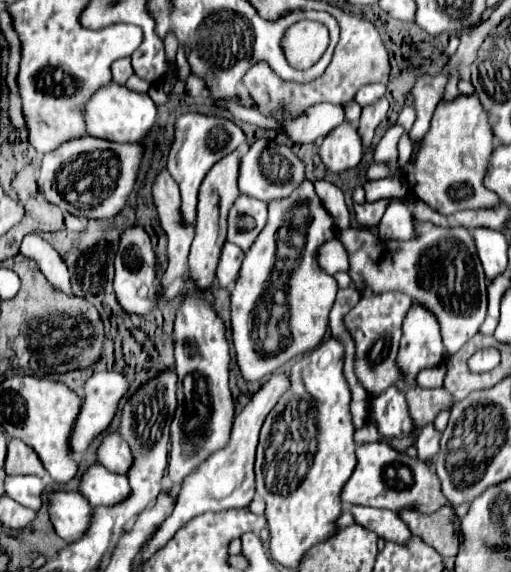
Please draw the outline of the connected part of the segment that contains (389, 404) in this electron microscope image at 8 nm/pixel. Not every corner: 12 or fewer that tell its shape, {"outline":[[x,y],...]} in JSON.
{"outline":[[396,387],[372,403],[380,433],[400,437],[412,431],[406,397]]}

